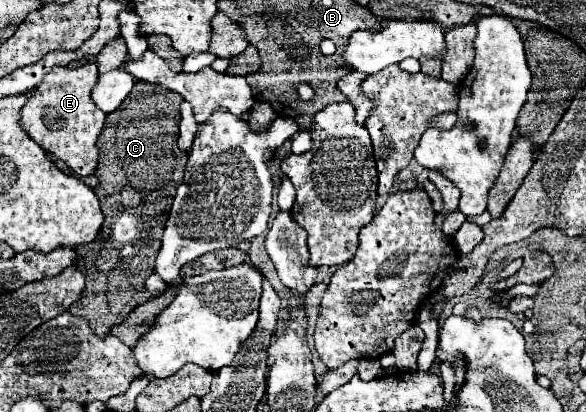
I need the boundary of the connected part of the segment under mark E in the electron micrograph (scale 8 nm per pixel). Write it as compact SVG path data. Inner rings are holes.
M87 62L79 68L55 66L43 82L29 92L27 104L21 108L21 128L45 150L63 160L77 176L89 176L97 168L97 138L103 132L105 112L91 100L91 90L97 82L97 64Z

